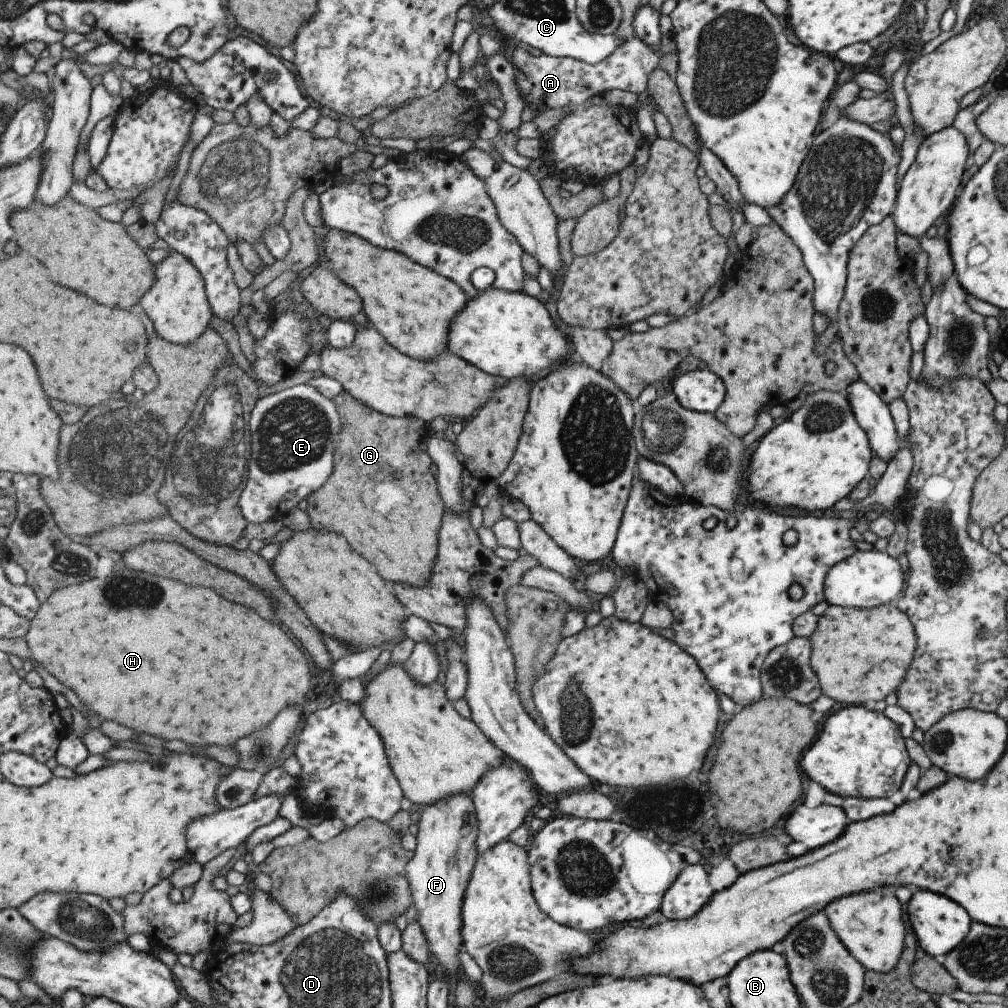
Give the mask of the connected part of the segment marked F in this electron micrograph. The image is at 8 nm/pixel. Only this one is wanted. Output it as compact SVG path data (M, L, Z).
M461 792L443 798L431 806L424 806L418 825L417 844L412 862L407 866L407 878L413 896L416 919L425 938L429 940L430 953L445 968L449 978L463 976L459 951L464 944L465 894L473 878L477 862L477 808L472 794Z

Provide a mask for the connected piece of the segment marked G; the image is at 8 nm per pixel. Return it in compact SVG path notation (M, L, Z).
M343 391L335 399L337 409L340 411L341 423L343 430L339 434L339 441L337 442L337 452L335 452L335 470L334 475L331 476L329 482L325 486L321 486L321 490L308 498L308 505L306 507L307 513L312 517L313 528L315 530L329 530L329 532L336 532L345 536L353 550L363 554L376 567L379 574L383 575L390 584L407 584L407 586L425 586L429 584L431 576L433 576L433 568L439 556L439 534L441 526L445 522L446 506L443 504L443 498L439 494L437 488L437 477L435 465L432 462L431 456L428 452L428 445L431 441L431 434L427 429L427 423L422 419L415 417L398 418L383 415L380 411L374 410L371 406L361 403L355 396L352 396L348 391Z

